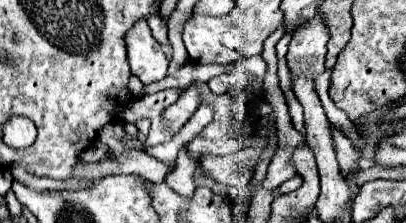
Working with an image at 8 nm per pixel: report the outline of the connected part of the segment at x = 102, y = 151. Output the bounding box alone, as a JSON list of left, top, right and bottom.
[81,140,109,162]

